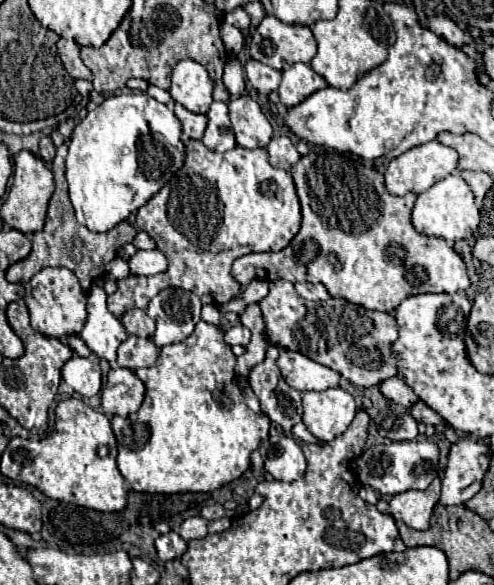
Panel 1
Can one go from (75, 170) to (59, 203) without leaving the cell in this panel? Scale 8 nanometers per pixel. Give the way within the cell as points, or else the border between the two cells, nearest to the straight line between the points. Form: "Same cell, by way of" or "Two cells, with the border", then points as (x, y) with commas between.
Two cells, with the border (66, 156), (65, 177), (67, 187), (69, 188), (69, 197), (75, 210), (76, 220), (92, 232), (99, 233), (108, 232), (116, 224), (130, 220)

